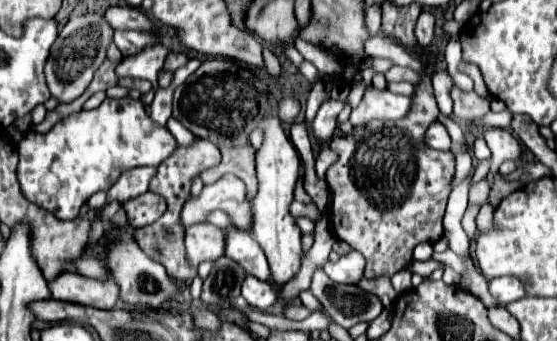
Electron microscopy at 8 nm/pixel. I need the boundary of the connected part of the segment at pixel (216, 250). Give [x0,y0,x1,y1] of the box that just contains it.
[186,224,224,266]

